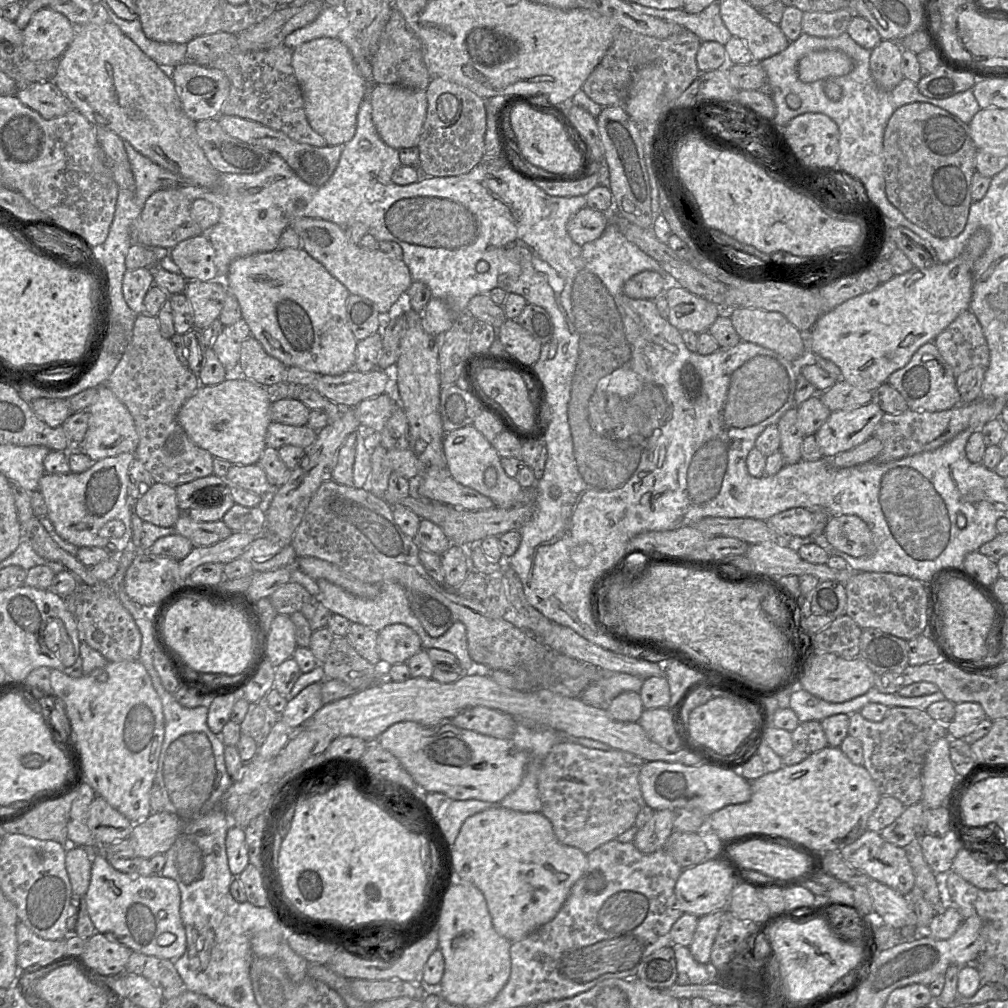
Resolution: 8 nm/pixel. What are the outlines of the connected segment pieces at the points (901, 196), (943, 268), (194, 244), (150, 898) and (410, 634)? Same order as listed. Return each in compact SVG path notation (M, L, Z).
M925 102L896 109L883 135L883 170L888 200L911 222L940 238L955 237L965 228L970 205L976 146L968 124L948 111Z
M984 228L977 229L968 239L963 251L955 259L947 263L937 263L930 267L918 268L913 267L910 271L894 275L887 282L881 283L874 290L864 292L854 298L851 298L834 309L820 316L811 329L811 354L822 358L826 358L834 362L841 370L841 380L847 381L849 384L860 390L874 391L883 383L887 382L888 377L896 370L904 367L912 358L914 353L925 343L934 341L936 336L941 333L949 324L951 324L963 311L969 309L972 296L973 283L973 266L977 259L979 259L990 244L989 233Z
M207 234L181 241L171 249L170 257L186 281L218 280L218 269L214 264L215 251Z
M102 852L92 855L91 878L84 894L87 912L97 932L130 948L132 951L172 961L186 950L186 932L180 917L180 890L176 881L162 875L127 874L112 867Z
M391 624L378 633L377 651L381 666L403 664L422 648L418 634L405 624Z

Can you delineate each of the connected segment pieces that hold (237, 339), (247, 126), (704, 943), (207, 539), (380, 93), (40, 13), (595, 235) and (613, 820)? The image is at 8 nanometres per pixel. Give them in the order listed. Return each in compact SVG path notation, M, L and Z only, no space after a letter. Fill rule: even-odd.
M242 318L232 325L223 326L212 345L212 349L228 374L237 373L241 344L249 336L251 336L249 326Z
M220 114L218 121L222 129L230 136L250 145L259 146L276 153L283 158L291 169L307 184L321 187L325 185L333 175L344 145L316 147L309 144L298 143L290 139L281 131L274 130L259 122Z
M724 910L715 911L698 918L698 924L689 950L693 958L702 964L710 963L710 955L718 933Z
M182 513L174 525L175 533L187 538L194 547L207 547L228 538L233 532L222 521L197 522Z
M373 84L369 87L372 120L385 144L400 150L418 144L427 113L426 90L410 89L398 85Z
M45 7L38 10L23 30L23 58L31 61L60 58L76 32L63 14Z
M585 206L570 218L566 228L570 238L583 245L598 239L608 224L609 214Z
M570 742L554 746L540 768L538 792L541 813L550 821L557 839L587 855L634 826L637 814L646 805L639 785L639 774L645 763L640 757L621 750L589 749Z

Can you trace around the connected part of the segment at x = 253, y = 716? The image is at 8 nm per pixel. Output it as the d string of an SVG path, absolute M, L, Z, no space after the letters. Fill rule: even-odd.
M265 697L250 703L246 716L240 724L241 734L252 737L259 748L265 742L272 727L280 719L280 714L271 709Z

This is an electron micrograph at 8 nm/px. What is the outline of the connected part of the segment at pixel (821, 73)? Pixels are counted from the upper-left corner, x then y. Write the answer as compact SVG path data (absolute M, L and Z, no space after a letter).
M818 50L806 54L797 64L798 78L812 83L831 77L843 76L854 68L853 59L840 50Z

